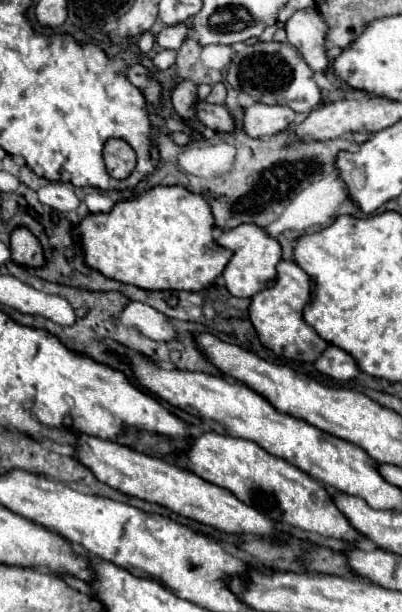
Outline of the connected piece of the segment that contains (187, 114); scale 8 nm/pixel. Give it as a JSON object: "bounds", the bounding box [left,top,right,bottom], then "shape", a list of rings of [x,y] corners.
{"bounds":[171,80,199,120],"shape":[[[183,80],[183,82],[173,90],[171,102],[173,102],[175,112],[177,112],[183,120],[195,118],[195,106],[197,106],[197,102],[199,102],[199,98],[197,98],[197,84],[195,84],[193,80]]]}

